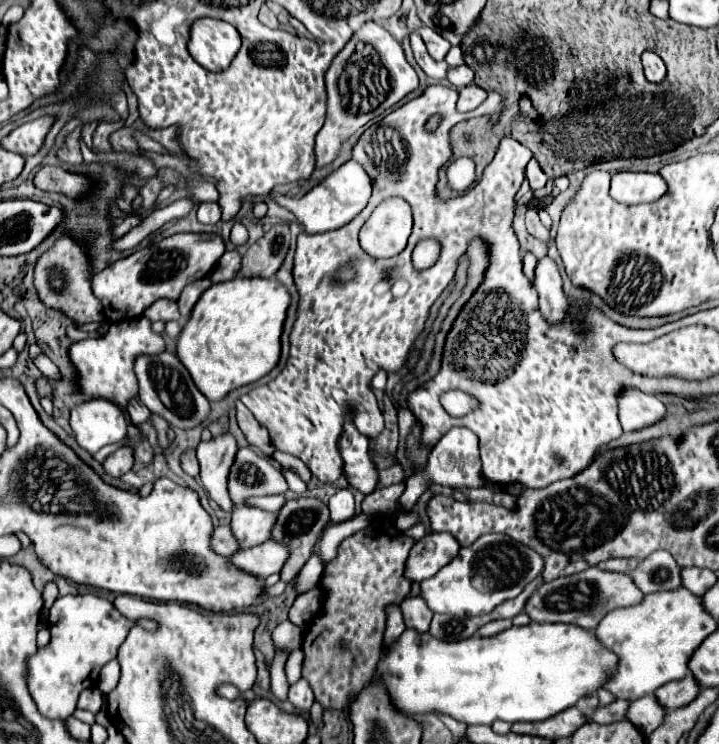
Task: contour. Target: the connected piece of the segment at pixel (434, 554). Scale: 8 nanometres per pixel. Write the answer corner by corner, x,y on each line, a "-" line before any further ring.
425,534
409,552
405,562
405,578
411,582
421,582
431,578
453,560
459,552
459,542
451,534

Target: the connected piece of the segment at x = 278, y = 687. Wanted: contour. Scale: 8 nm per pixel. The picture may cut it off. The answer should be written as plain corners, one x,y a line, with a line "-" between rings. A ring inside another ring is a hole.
277,652
271,664
271,692
277,700
287,700
287,690
289,690
289,684
285,680
285,670
283,670
285,658
287,658
285,654

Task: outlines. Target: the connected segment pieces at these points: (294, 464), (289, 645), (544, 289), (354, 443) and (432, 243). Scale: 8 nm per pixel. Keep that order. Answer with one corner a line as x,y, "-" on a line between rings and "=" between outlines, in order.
275,450
271,456
273,456
273,460
279,462
283,468
295,472
295,474
305,482
305,484
311,482
313,474
311,474
311,470
309,470
309,468
307,468
299,458
295,458
295,456
291,456
291,454
285,454
285,452
279,452
279,450
=
289,620
281,622
275,630
273,630
273,646
275,650
281,650
285,654
289,654
291,650
299,648
303,640
303,630
295,624
291,624
=
543,256
535,268
533,280
539,292
539,308
549,322
561,322
567,314
569,302
561,290
561,276
553,258
=
345,418
338,449
343,458
343,476
349,486
365,494
373,492
377,484
377,468
369,456
367,438
355,428
353,418
=
434,238
426,239
426,242
421,242
415,252
413,252
413,264
417,270
429,268
439,256
439,242

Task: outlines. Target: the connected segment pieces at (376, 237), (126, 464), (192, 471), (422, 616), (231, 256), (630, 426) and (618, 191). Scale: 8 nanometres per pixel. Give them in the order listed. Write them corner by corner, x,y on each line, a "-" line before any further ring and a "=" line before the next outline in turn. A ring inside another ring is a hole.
389,198
375,208
363,224
361,248
375,258
389,258
402,252
412,231
411,207
401,198
=
119,448
119,450
115,450
115,454
107,456
103,462
105,472
115,478
127,474
131,470
131,466
133,466
133,450
131,448
=
185,452
183,456
181,456
181,466
183,466
183,470
189,474
189,476
193,476
193,478
197,478
199,476
199,462
197,462
197,458
195,458
195,452
=
421,596
405,598
401,602
401,612
403,612
407,628
415,628
419,632
429,630
429,622
433,618
433,612
427,608
427,604
425,604
425,600
=
225,252
225,254
219,258
219,262
217,262
217,266
213,268
213,272
209,274
211,282
223,282
223,280
235,278
237,272
239,272
239,262
241,262
239,252
=
627,390
619,396
619,422
625,432
653,426
665,416
667,408
657,396
647,396
639,390
=
615,172
611,178
611,196
627,205
654,202
667,191
660,174
647,172

